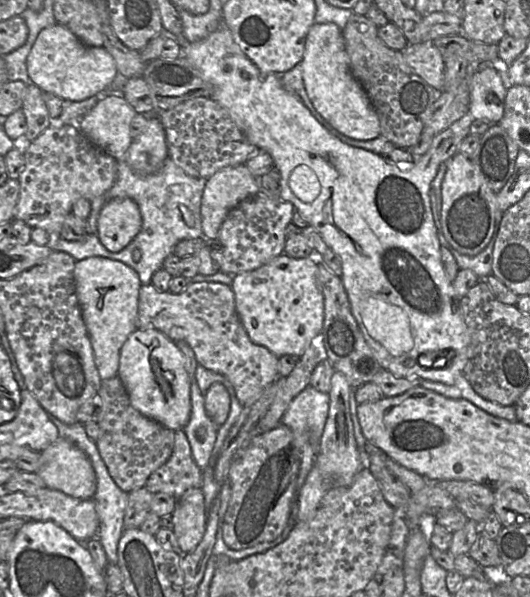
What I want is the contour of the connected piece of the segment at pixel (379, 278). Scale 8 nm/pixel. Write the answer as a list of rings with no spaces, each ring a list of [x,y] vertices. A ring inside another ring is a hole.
[[[223,23],[207,37],[188,43],[183,48],[182,56],[211,84],[211,98],[228,112],[247,139],[273,157],[275,167],[281,174],[280,198],[291,202],[308,224],[317,230],[326,245],[339,256],[342,263],[340,278],[351,312],[382,369],[396,377],[420,378],[453,385],[463,375],[469,358],[470,337],[462,315],[460,298],[441,262],[429,191],[440,165],[458,153],[459,145],[470,133],[474,118],[468,112],[434,136],[424,155],[415,157],[409,166],[399,167],[388,163],[380,154],[346,144],[331,134],[302,100],[284,86],[280,75],[266,74],[259,70]],[[298,165],[307,165],[319,179],[320,193],[311,203],[301,201],[289,187],[290,174]],[[420,355],[435,357],[433,367],[421,367],[418,364]]]

